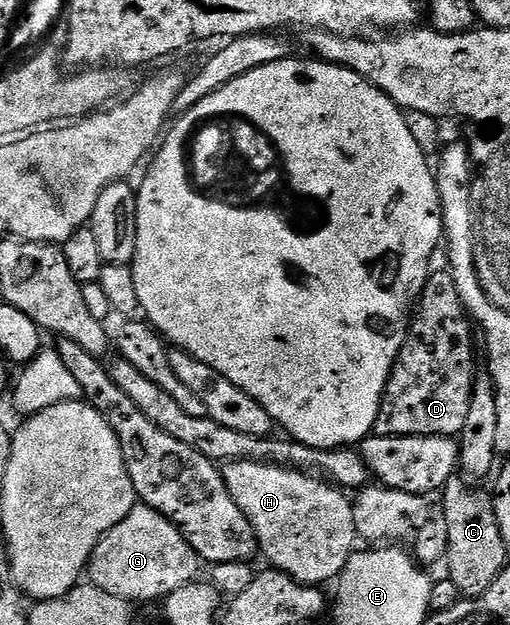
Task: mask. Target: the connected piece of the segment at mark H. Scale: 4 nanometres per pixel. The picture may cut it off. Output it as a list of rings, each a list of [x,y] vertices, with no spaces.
[[[256,458],[240,460],[234,466],[222,469],[224,481],[234,502],[244,512],[261,541],[261,552],[272,560],[274,567],[288,572],[303,584],[322,585],[323,581],[334,581],[356,551],[357,535],[354,528],[352,501],[344,489],[315,476],[306,476],[303,470],[288,470],[279,462],[264,462]]]

